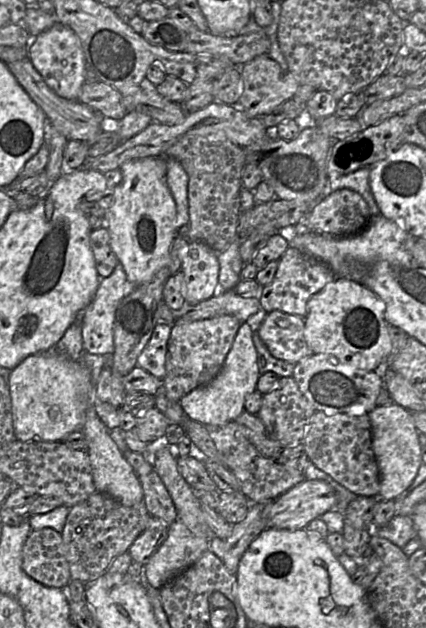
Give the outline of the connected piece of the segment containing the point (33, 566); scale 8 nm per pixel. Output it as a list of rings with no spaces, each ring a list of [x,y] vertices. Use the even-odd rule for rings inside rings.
[[[51,528],[33,530],[22,548],[22,569],[38,583],[66,589],[71,576],[61,533]]]

